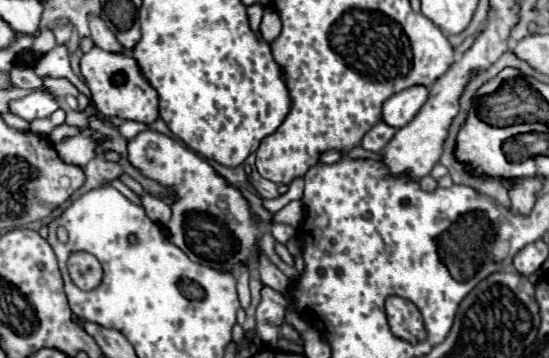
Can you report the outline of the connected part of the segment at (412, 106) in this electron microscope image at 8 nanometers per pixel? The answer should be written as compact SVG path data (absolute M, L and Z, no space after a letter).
M409 87L407 91L401 91L399 95L393 95L383 103L383 123L387 123L393 129L405 127L421 109L421 105L427 99L425 87Z

